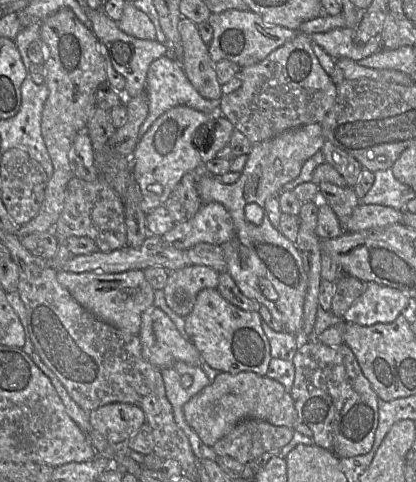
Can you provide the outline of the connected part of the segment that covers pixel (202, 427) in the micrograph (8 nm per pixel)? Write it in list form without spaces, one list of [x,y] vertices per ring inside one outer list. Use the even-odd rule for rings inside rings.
[[[219,372],[212,383],[185,403],[183,411],[189,426],[209,447],[213,447],[244,419],[259,419],[275,426],[289,428],[292,428],[298,419],[294,401],[284,386],[274,379],[253,372]]]

